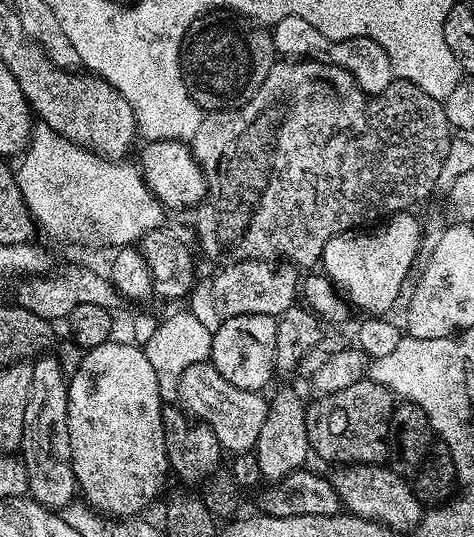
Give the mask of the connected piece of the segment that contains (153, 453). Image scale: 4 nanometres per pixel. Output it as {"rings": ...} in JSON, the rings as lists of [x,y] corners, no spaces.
{"rings":[[[108,341],[90,348],[86,352],[84,360],[81,361],[81,367],[77,370],[75,376],[69,379],[67,385],[67,416],[69,417],[69,441],[73,449],[73,473],[78,490],[81,492],[85,502],[94,507],[100,515],[108,517],[135,517],[143,511],[159,495],[159,490],[163,487],[167,475],[169,479],[169,468],[167,466],[167,450],[165,449],[165,429],[163,428],[163,408],[164,399],[159,395],[157,376],[153,371],[149,361],[146,360],[146,353],[142,346],[134,342],[115,343]]]}

